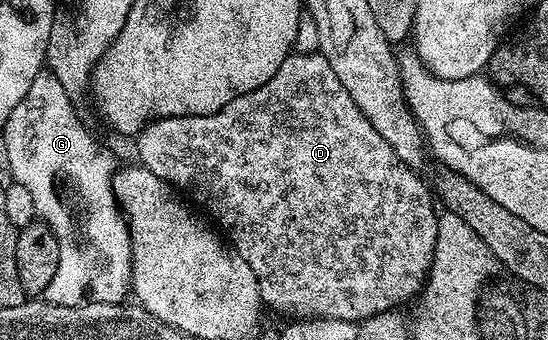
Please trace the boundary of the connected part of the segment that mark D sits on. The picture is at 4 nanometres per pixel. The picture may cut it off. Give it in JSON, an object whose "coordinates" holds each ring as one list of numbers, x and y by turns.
{"coordinates":[[292,52,283,61,281,68,277,68,277,72,273,72,273,76,265,80,265,84,261,84,261,88,253,88,253,92,245,92,229,100,229,104,225,104,225,108,221,108,216,114,154,119,139,131,134,142,139,149,138,161,146,170,153,172,153,176,161,176,161,180,168,182,176,191,184,190,185,193,191,194,190,201,196,207,204,206,215,217,214,225,225,235,234,253,240,254,249,264,249,268,253,268,253,276,257,276,259,281,260,299,266,305,268,302,287,314,295,314,291,316,296,319,332,318,358,324,365,318,372,318,374,314,383,314,386,310,399,307,406,298,414,299,422,291,431,273,431,261,437,248,439,219,436,199,428,183,426,186,415,175,418,173,405,165,395,155,393,148,389,148,389,144,381,140,377,128,373,128,361,108,353,104,349,92,345,92,345,84,337,80,333,68,329,68,329,60,325,60,321,53]]}

